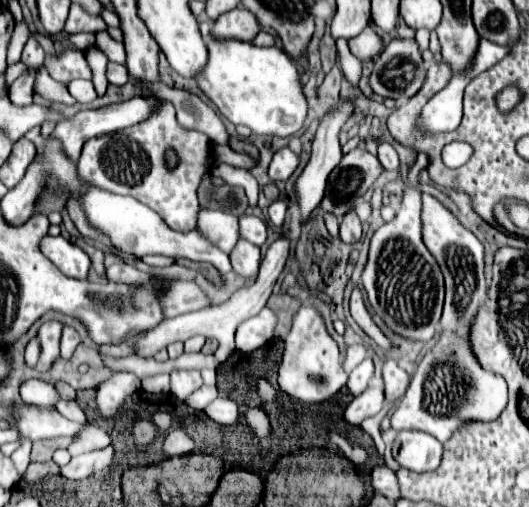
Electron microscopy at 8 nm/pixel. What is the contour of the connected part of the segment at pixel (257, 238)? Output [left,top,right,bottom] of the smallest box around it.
[240,215,266,245]

